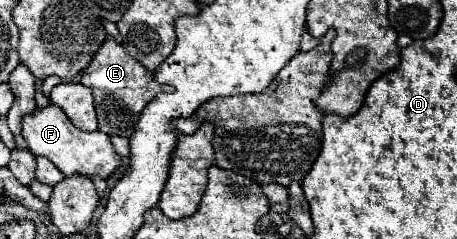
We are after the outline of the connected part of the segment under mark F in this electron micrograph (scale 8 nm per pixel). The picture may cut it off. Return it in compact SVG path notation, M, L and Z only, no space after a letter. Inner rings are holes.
M49 105L47 109L37 109L33 115L23 117L23 137L35 157L47 157L59 171L63 171L67 177L81 173L85 177L101 177L107 179L119 165L121 157L115 153L111 145L111 137L101 131L81 131L67 121L67 115L57 107Z

